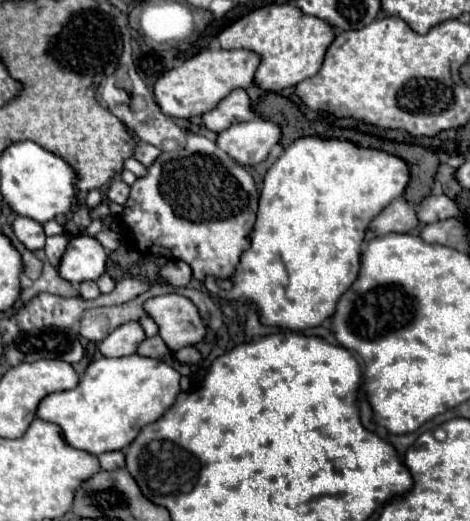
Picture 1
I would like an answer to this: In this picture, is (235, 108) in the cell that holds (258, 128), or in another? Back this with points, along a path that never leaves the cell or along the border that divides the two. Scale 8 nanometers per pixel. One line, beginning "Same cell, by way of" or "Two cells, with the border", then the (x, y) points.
Two cells, with the border (218, 134), (221, 131), (229, 130), (229, 127), (232, 127), (234, 124), (252, 121), (260, 116)

